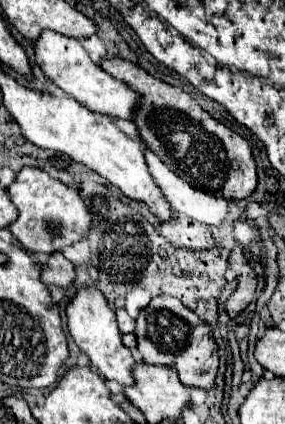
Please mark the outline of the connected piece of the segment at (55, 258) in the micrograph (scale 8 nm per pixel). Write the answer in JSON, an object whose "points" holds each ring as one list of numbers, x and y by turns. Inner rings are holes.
{"points":[[50,253,48,263,40,269,40,279,44,285,58,285,58,287,70,287,74,279,74,265,60,253]]}

